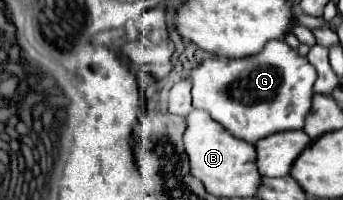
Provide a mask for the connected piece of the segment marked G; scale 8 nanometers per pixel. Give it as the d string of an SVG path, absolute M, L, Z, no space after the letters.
M271 40L261 54L243 58L243 60L227 60L227 58L207 58L191 72L193 82L193 106L207 110L213 120L225 126L235 138L257 144L263 136L271 136L275 132L287 130L303 130L307 112L311 112L313 100L313 84L317 80L315 68L311 68L307 58L301 58L297 50L289 48L283 40Z

